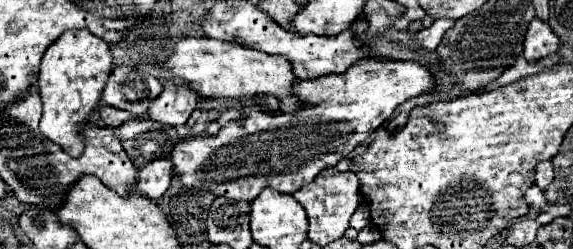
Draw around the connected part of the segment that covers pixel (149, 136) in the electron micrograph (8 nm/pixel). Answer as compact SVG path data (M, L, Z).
M128 120L118 128L118 138L136 168L142 168L176 144L178 134L174 126L166 126L152 120Z

